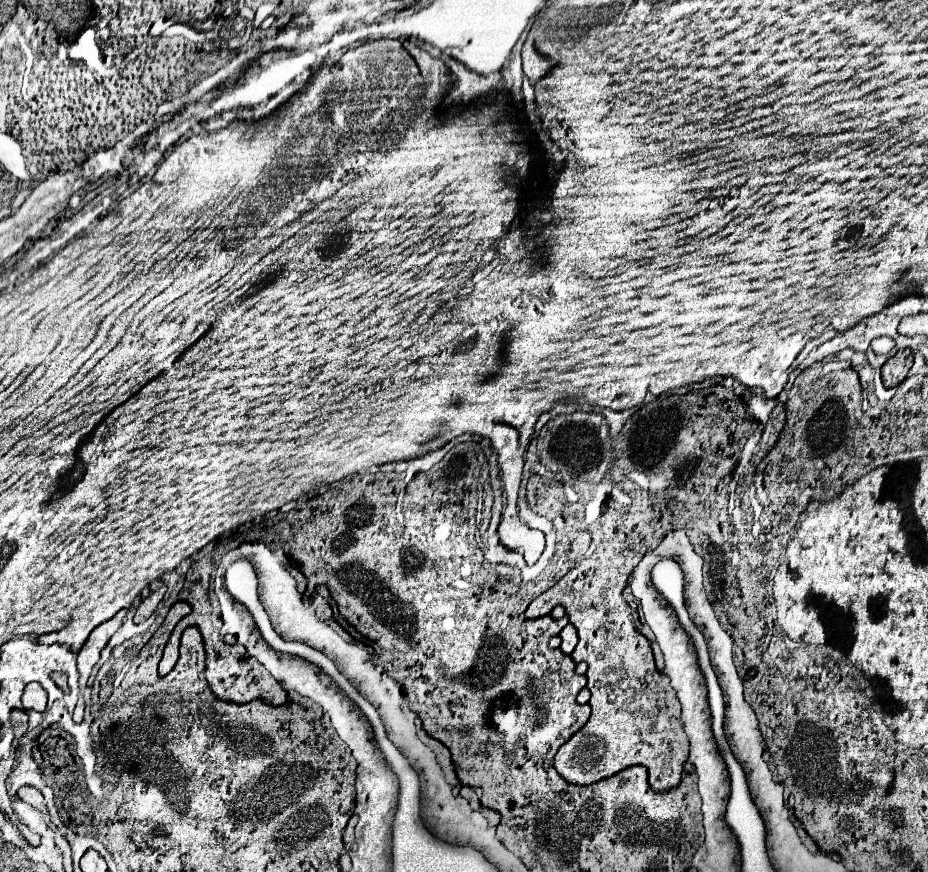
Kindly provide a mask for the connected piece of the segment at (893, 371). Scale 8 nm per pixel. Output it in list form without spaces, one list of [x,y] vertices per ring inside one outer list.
[[[908,348],[898,350],[898,352],[896,352],[894,356],[890,356],[890,358],[886,360],[886,364],[882,366],[884,386],[886,386],[886,388],[898,386],[898,384],[906,378],[906,374],[908,374],[910,368],[912,368],[912,352],[910,352]]]

